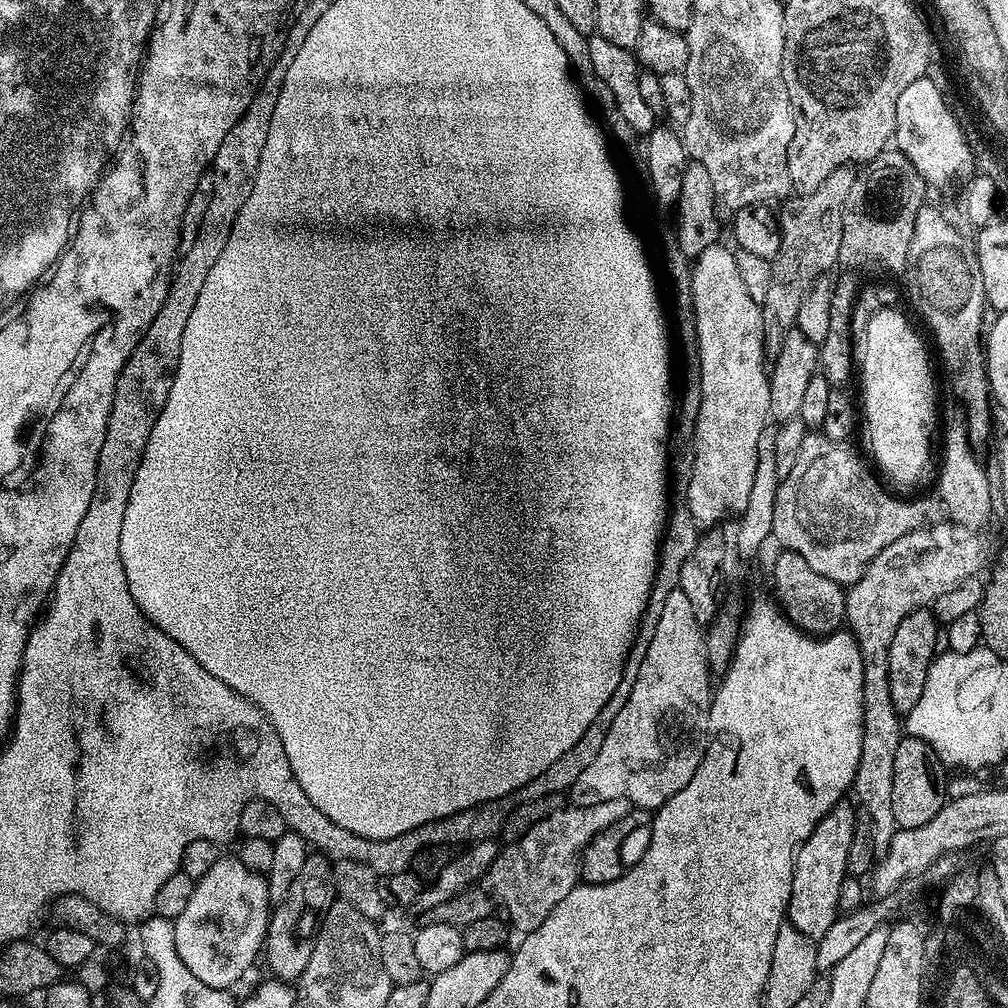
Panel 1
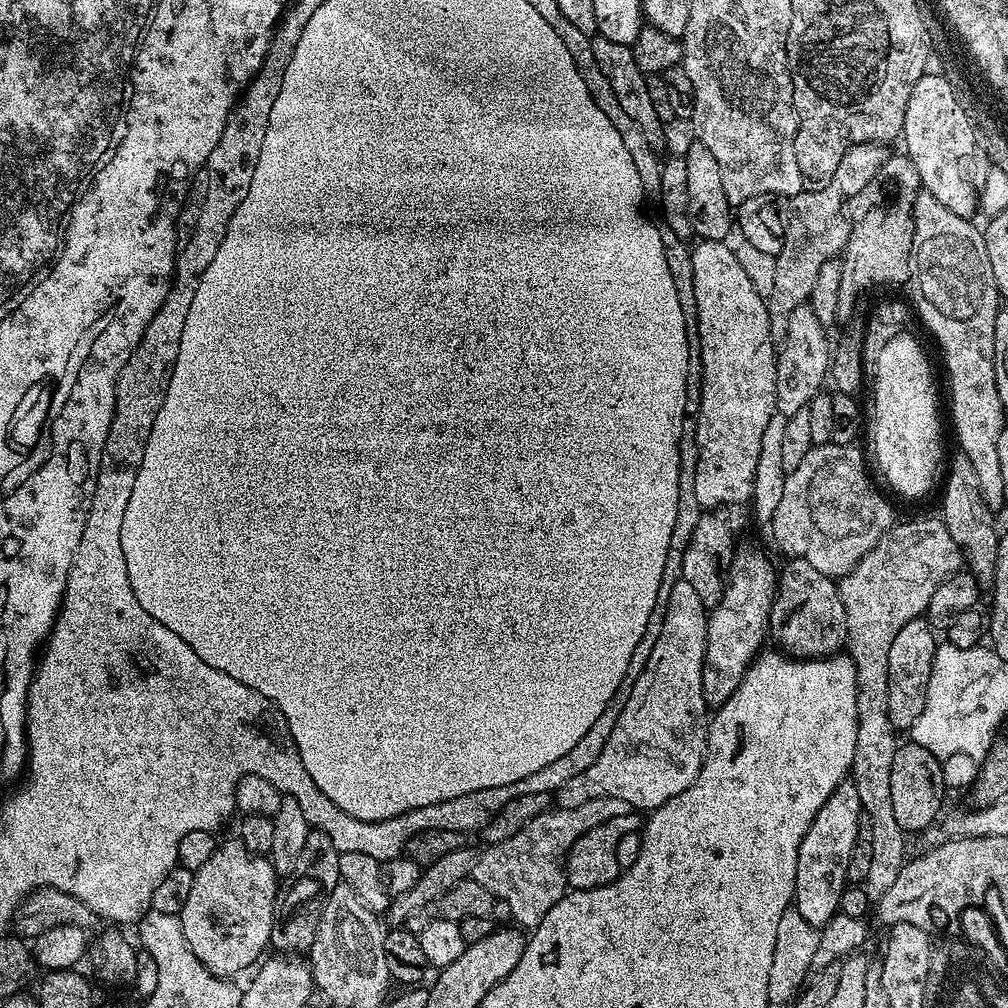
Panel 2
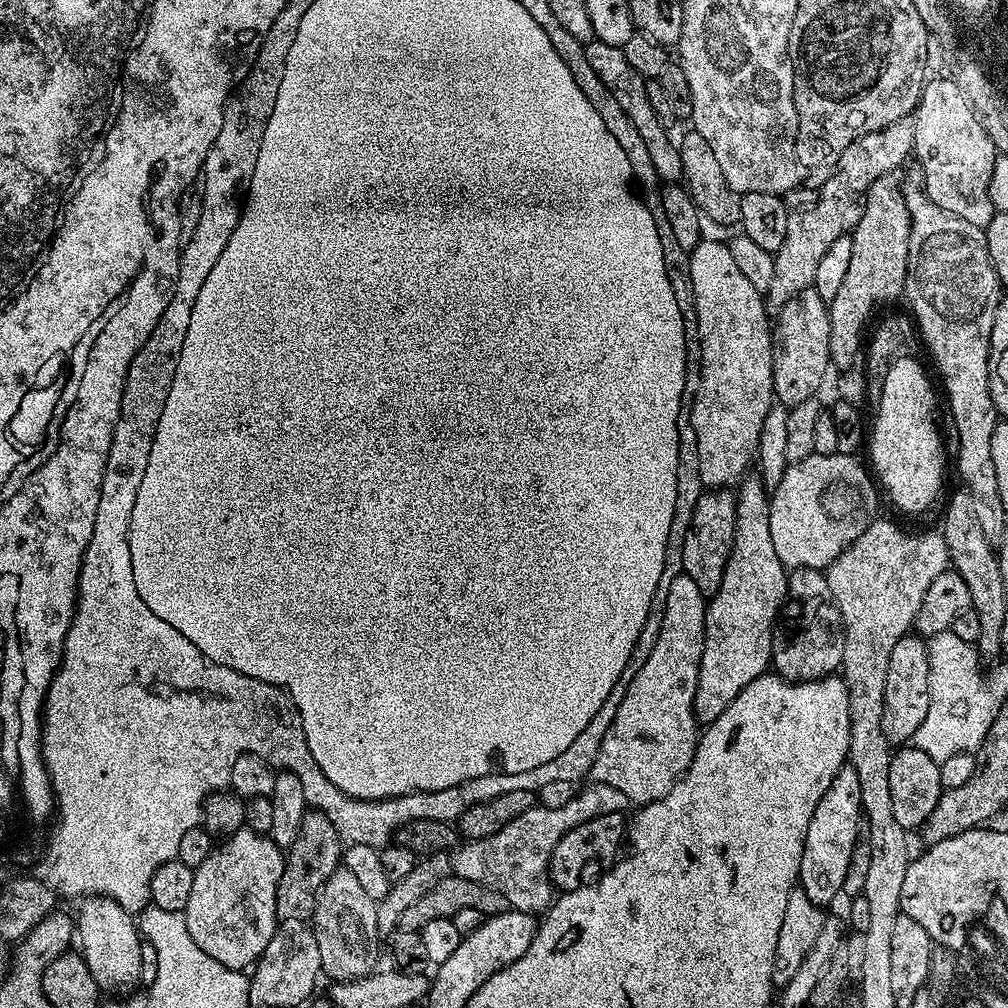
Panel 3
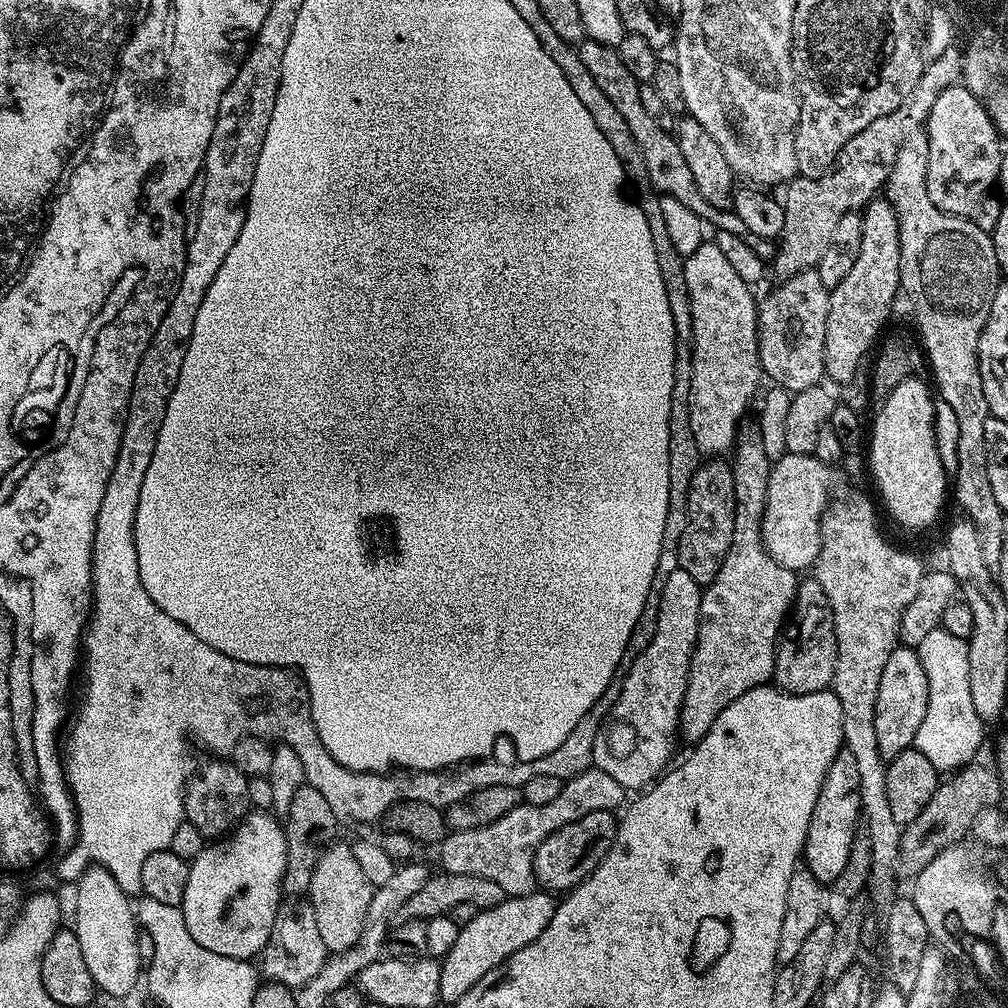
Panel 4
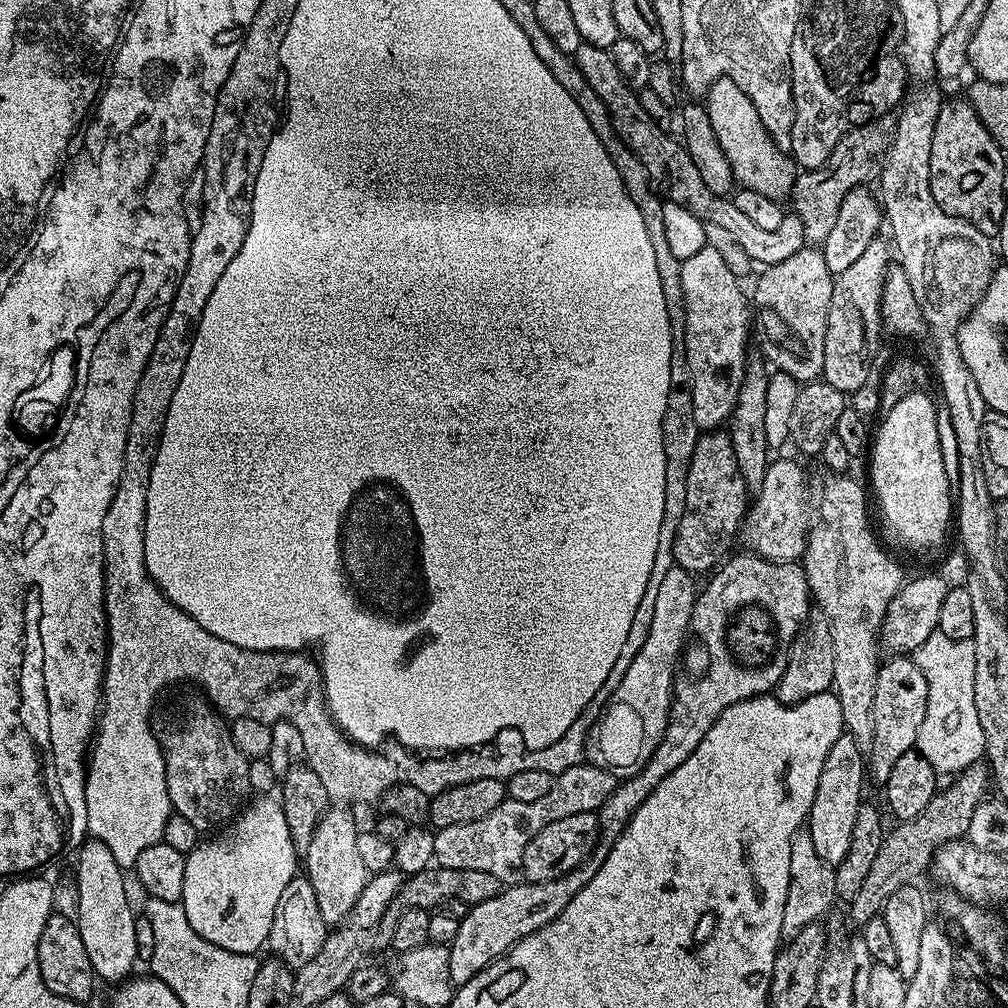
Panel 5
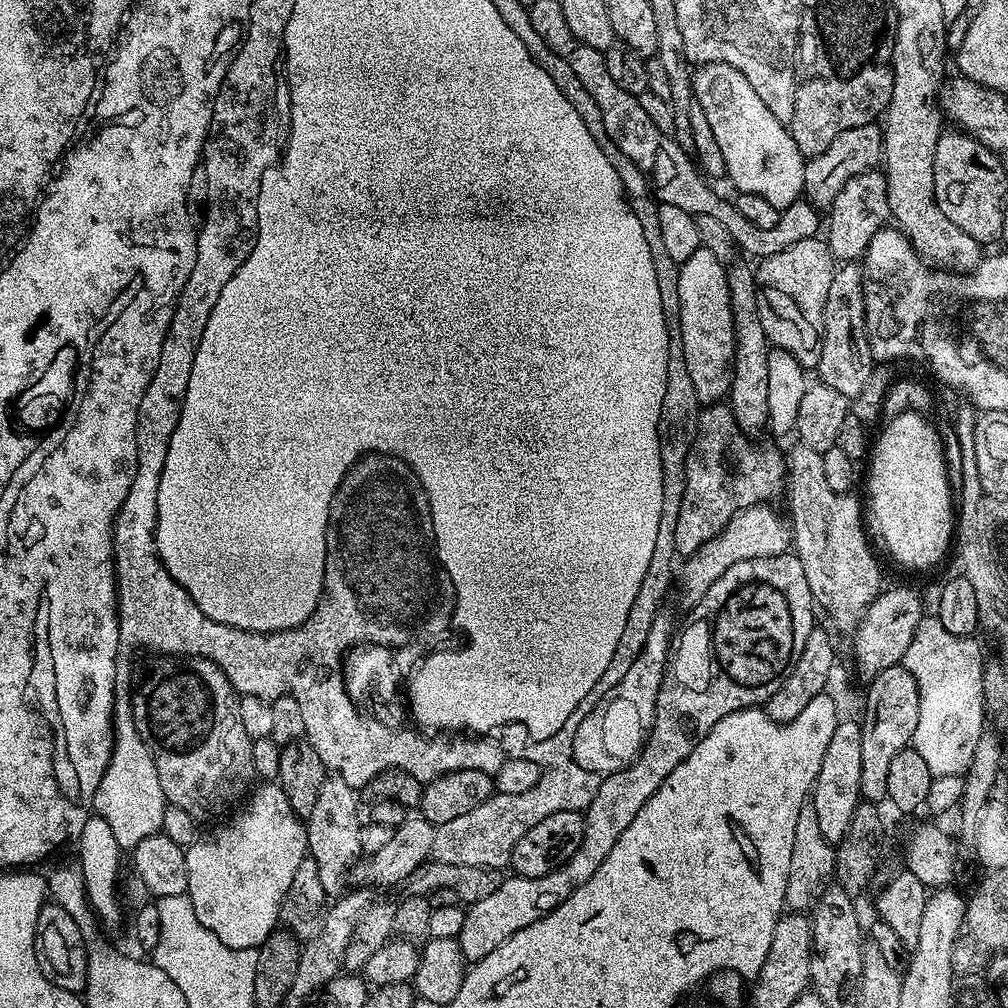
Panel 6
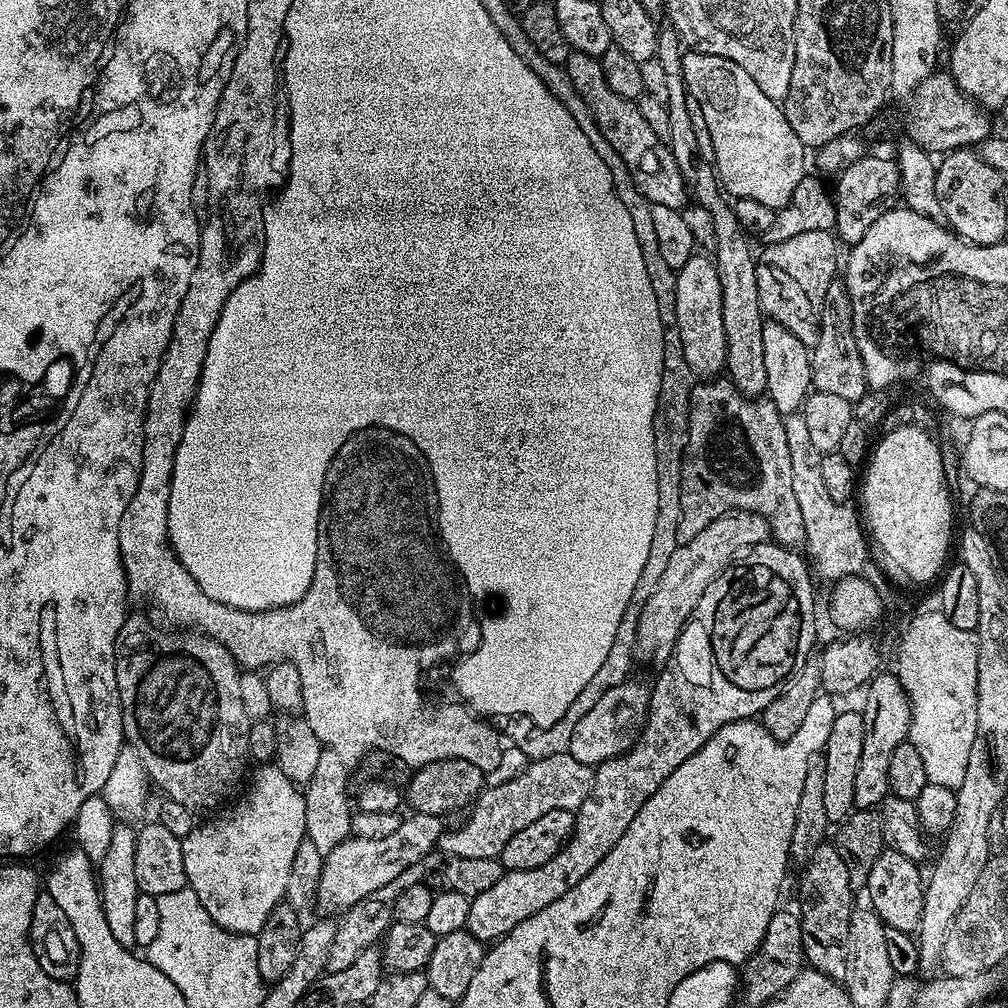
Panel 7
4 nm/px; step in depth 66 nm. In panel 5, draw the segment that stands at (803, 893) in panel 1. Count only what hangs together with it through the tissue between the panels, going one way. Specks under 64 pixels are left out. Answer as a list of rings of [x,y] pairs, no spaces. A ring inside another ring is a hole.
[[[847,734],[836,737],[836,744],[830,746],[826,754],[826,762],[820,767],[820,785],[818,790],[812,793],[812,807],[810,809],[810,831],[814,850],[822,858],[822,862],[830,865],[837,865],[846,858],[846,850],[850,850],[850,834],[854,834],[854,818],[858,818],[858,806],[865,799],[864,780],[866,784],[866,752],[858,746],[858,742]]]

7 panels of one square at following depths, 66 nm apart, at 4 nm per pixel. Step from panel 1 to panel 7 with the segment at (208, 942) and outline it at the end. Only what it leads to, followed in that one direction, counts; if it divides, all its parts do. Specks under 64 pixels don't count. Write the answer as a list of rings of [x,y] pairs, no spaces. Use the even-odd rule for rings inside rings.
[[[260,766],[248,800],[235,811],[207,820],[181,837],[188,885],[221,929],[255,936],[266,926],[274,906],[285,899],[294,854],[306,838],[304,792],[280,768]]]

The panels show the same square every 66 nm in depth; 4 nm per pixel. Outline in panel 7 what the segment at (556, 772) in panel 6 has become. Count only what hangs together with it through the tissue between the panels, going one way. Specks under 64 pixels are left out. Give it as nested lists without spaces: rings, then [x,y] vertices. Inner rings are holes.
[[[567,754],[542,756],[529,764],[532,765],[522,769],[517,776],[493,788],[492,785],[485,787],[471,805],[467,813],[468,821],[453,832],[452,829],[445,831],[438,845],[445,857],[495,860],[502,854],[506,842],[518,834],[518,830],[530,826],[530,822],[542,818],[542,814],[547,814],[549,810],[575,810],[582,806],[582,802],[586,802],[592,789],[593,765],[578,762],[578,758]]]

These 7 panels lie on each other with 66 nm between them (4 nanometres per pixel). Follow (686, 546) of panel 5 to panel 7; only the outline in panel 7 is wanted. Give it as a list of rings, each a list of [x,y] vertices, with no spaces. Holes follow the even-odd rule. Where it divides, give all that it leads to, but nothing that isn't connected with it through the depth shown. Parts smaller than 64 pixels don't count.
[[[723,378],[719,384],[696,389],[696,397],[693,397],[691,444],[684,447],[682,458],[680,501],[682,514],[678,518],[678,544],[690,542],[690,538],[694,538],[698,530],[706,530],[714,518],[736,510],[750,510],[766,518],[771,539],[775,543],[781,546],[804,544],[802,510],[798,507],[790,479],[790,446],[786,446],[784,417],[772,400],[744,396],[727,378]]]

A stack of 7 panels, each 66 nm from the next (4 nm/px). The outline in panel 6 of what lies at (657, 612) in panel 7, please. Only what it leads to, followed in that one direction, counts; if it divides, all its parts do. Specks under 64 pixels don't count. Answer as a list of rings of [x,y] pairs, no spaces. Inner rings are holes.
[[[771,503],[755,504],[754,506],[746,506],[742,510],[738,510],[732,515],[732,520],[723,530],[714,538],[710,538],[698,549],[693,556],[687,557],[683,561],[684,564],[678,568],[678,588],[680,584],[680,600],[685,604],[685,609],[691,610],[695,608],[702,597],[706,594],[706,590],[710,590],[710,586],[714,586],[714,582],[718,578],[722,578],[722,574],[726,574],[726,570],[730,570],[730,566],[734,566],[738,562],[746,562],[750,558],[770,558],[771,556],[783,556],[789,551],[792,544],[792,530],[787,519],[784,520],[778,513],[772,509]]]

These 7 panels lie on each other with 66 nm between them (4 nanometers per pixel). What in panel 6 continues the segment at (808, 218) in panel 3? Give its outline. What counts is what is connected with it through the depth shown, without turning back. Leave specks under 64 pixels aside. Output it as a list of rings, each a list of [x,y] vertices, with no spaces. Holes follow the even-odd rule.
[[[879,123],[854,126],[854,130],[842,130],[834,142],[822,150],[822,154],[811,157],[804,165],[804,191],[809,204],[817,210],[831,209],[838,190],[863,172],[871,172],[881,163],[884,154],[884,133]]]

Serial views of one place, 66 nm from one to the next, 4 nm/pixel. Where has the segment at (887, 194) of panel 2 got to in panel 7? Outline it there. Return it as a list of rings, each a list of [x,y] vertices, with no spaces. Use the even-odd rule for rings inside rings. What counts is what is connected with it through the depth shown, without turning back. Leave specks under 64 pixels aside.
[[[843,279],[830,282],[826,290],[826,298],[820,315],[820,333],[818,342],[810,350],[812,358],[812,386],[817,392],[835,394],[837,398],[858,401],[869,391],[868,379],[862,366],[862,354],[858,354],[858,346],[852,329],[852,303]]]

